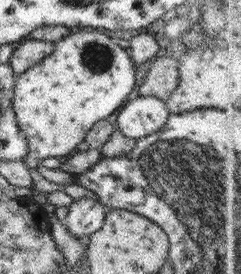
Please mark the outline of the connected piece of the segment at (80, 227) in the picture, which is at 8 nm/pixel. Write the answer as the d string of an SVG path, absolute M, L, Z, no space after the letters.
M81 198L70 203L67 215L61 221L75 239L83 239L102 226L106 213L99 201Z

